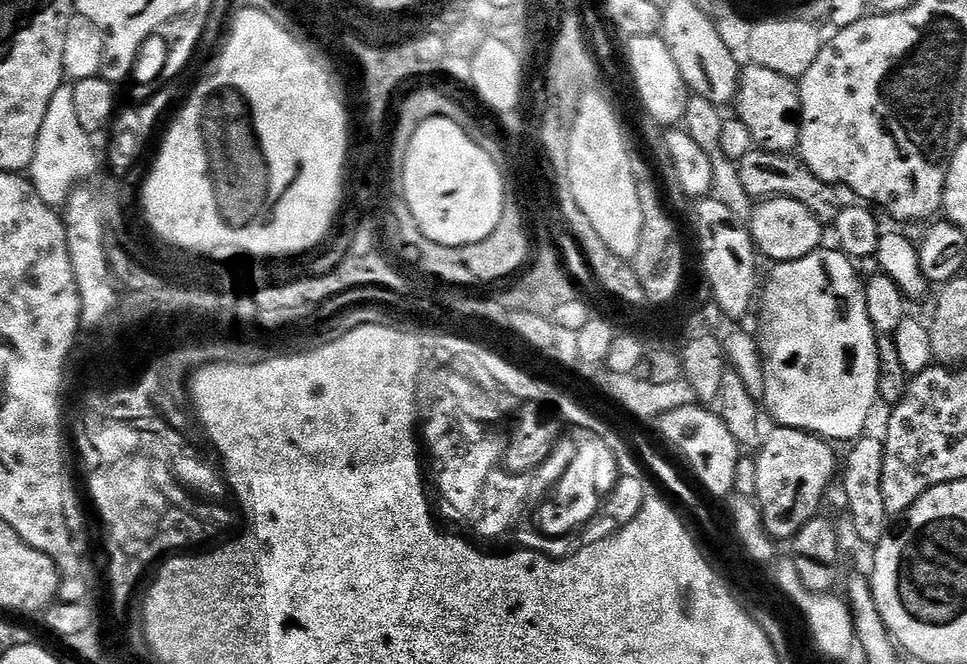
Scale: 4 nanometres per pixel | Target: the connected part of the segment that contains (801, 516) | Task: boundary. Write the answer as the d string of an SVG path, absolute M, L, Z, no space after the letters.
M779 426L773 429L765 435L764 445L755 457L755 499L768 535L776 542L788 542L821 511L819 508L825 503L827 490L838 476L836 452L829 441L813 432Z

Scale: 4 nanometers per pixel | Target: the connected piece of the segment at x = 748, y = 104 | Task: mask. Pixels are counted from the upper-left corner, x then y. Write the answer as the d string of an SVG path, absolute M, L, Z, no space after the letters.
M749 63L740 73L735 108L735 115L750 129L754 144L763 151L785 154L797 151L800 143L800 86L793 77Z

